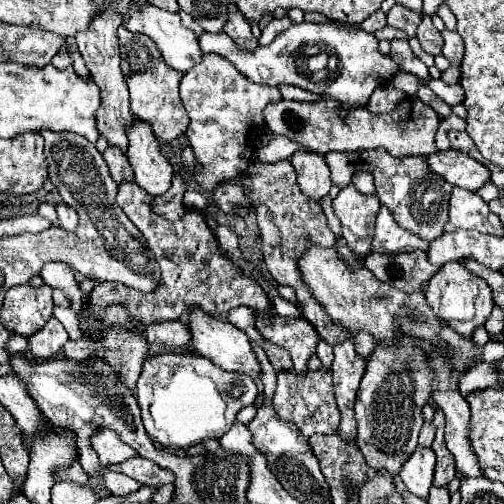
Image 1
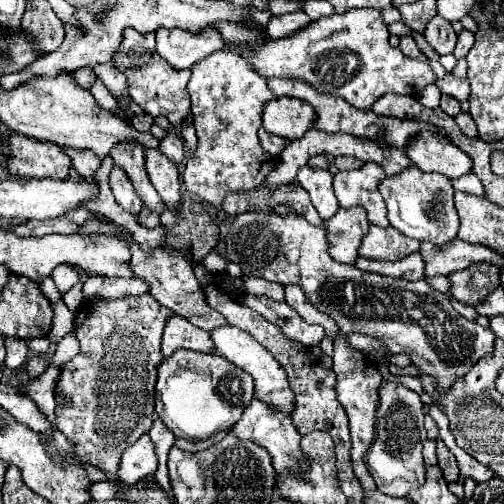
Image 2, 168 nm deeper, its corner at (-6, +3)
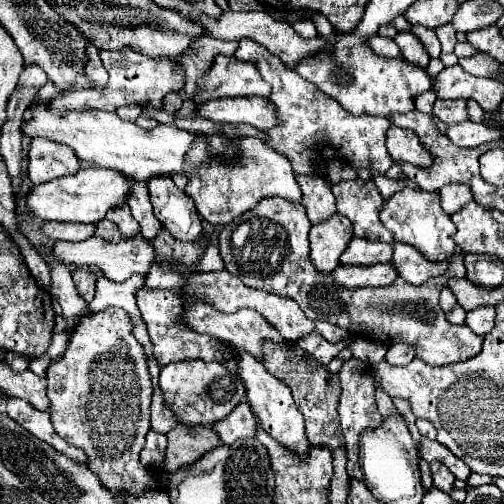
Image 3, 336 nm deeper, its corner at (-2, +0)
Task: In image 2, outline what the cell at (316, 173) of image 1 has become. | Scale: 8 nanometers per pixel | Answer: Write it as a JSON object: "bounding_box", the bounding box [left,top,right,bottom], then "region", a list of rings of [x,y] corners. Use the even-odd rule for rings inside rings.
{"bounding_box":[296,166,338,220],"region":[[[302,166],[298,170],[296,180],[300,182],[300,186],[310,194],[310,200],[314,204],[314,208],[318,210],[318,214],[328,220],[336,214],[338,210],[338,200],[334,196],[332,190],[332,180],[334,176],[328,170],[322,168],[312,168],[312,166]]]}

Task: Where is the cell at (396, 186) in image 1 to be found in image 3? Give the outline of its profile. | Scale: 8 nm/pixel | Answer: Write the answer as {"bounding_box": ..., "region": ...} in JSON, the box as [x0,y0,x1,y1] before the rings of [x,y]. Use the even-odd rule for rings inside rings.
{"bounding_box":[380,187,456,261],"region":[[[406,187],[384,203],[380,219],[384,227],[394,233],[396,241],[416,247],[428,261],[446,261],[456,253],[456,243],[452,239],[452,235],[456,233],[456,227],[452,219],[442,211],[438,193]]]}

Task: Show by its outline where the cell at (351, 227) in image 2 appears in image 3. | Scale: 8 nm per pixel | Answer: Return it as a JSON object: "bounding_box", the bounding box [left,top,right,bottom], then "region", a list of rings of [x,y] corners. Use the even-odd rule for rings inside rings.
{"bounding_box":[310,215,352,273],"region":[[[332,215],[328,221],[312,225],[310,229],[310,257],[320,273],[330,273],[338,267],[340,253],[344,253],[352,239],[352,223],[344,215]]]}

